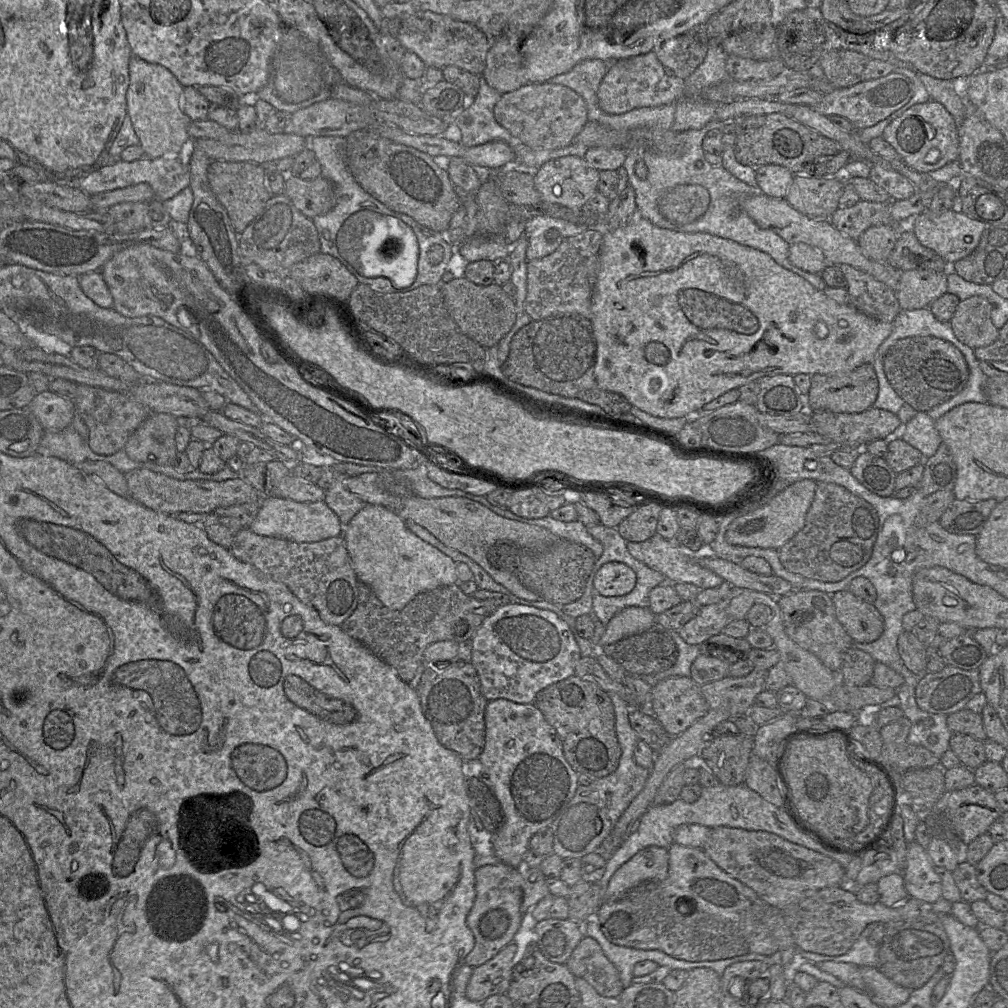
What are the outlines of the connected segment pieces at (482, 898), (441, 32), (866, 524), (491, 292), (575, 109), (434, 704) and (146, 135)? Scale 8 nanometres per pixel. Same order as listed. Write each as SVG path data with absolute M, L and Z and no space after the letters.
M503 862L477 868L475 889L475 902L467 916L467 925L474 935L475 945L465 960L466 965L473 968L485 964L513 942L522 921L522 873Z
M428 10L403 14L386 22L390 34L405 50L415 53L427 67L442 69L445 66L456 66L475 75L482 74L486 65L488 43L484 33L475 25Z
M816 483L805 524L778 550L779 560L794 574L821 582L838 582L870 559L879 532L879 516L870 503L846 488L834 483Z
M461 277L441 284L440 289L445 307L460 331L484 348L497 345L515 323L514 300L496 283L480 286Z
M527 83L502 94L493 109L495 120L532 149L560 149L573 143L588 121L587 105L577 92L560 84Z
M459 660L426 662L425 670L416 688L422 712L430 722L438 741L455 752L464 762L477 762L485 746L485 708L488 700L481 692L478 674L471 662Z
M136 56L129 62L129 86L126 93L127 115L139 139L145 157L176 157L185 154L194 140L188 133L191 120L183 110L184 87L165 67Z

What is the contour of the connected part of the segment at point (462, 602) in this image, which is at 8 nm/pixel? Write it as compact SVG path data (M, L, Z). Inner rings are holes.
M358 581L357 588L357 606L340 628L393 667L406 683L423 664L423 653L430 644L444 640L457 643L471 640L484 620L498 607L494 602L466 595L458 583L423 591L400 610L385 607L366 584Z

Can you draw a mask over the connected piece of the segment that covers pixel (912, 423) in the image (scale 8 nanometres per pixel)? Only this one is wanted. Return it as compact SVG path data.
M917 412L904 425L901 439L919 450L924 459L933 456L942 443L935 427L935 421L926 412Z

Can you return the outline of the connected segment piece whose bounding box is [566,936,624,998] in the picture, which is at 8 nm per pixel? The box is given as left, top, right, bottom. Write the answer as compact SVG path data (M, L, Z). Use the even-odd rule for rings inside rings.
M584 936L568 959L566 966L576 978L586 980L601 996L619 998L624 986L615 965L607 958L600 944L589 936Z

